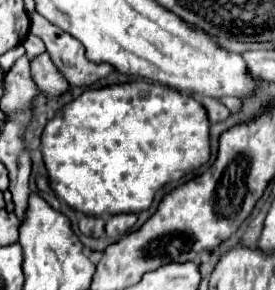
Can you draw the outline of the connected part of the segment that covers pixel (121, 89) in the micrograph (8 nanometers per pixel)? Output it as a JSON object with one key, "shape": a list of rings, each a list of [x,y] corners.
{"shape":[[[132,81],[86,89],[78,99],[56,113],[42,133],[42,155],[50,185],[58,199],[86,215],[140,213],[148,209],[154,195],[168,183],[180,181],[210,159],[210,123],[204,105],[188,93],[160,83]]]}

